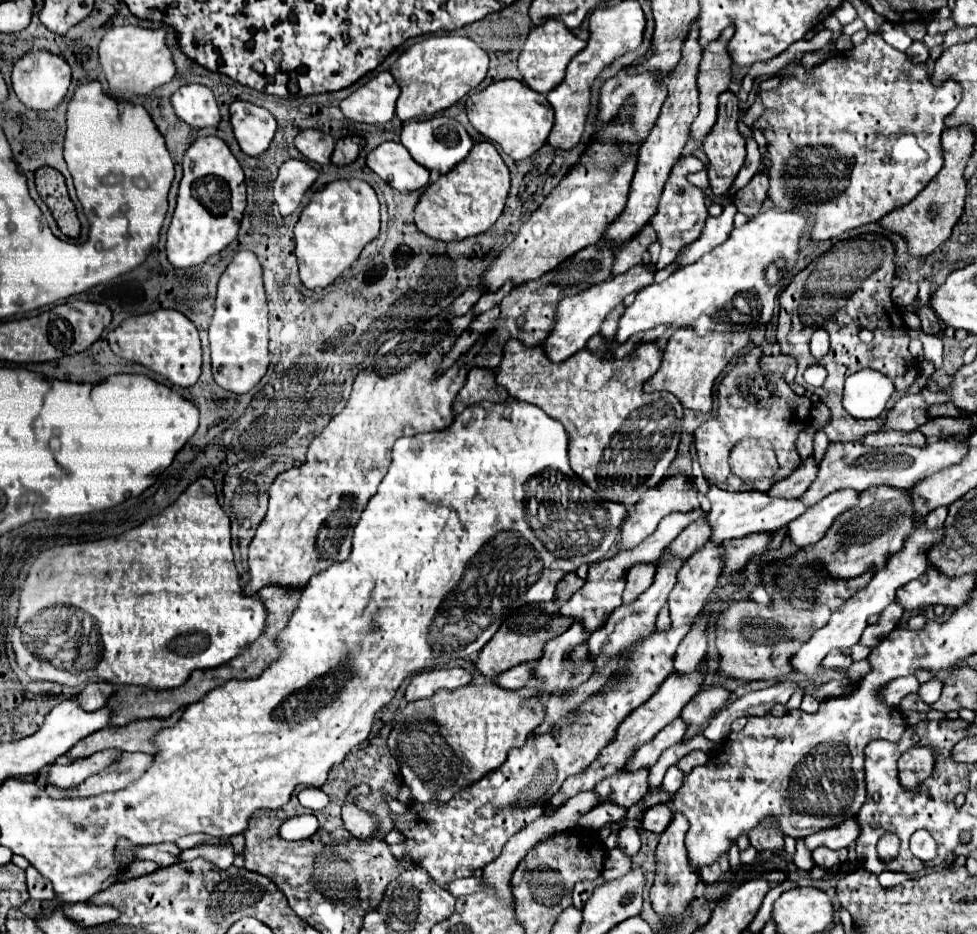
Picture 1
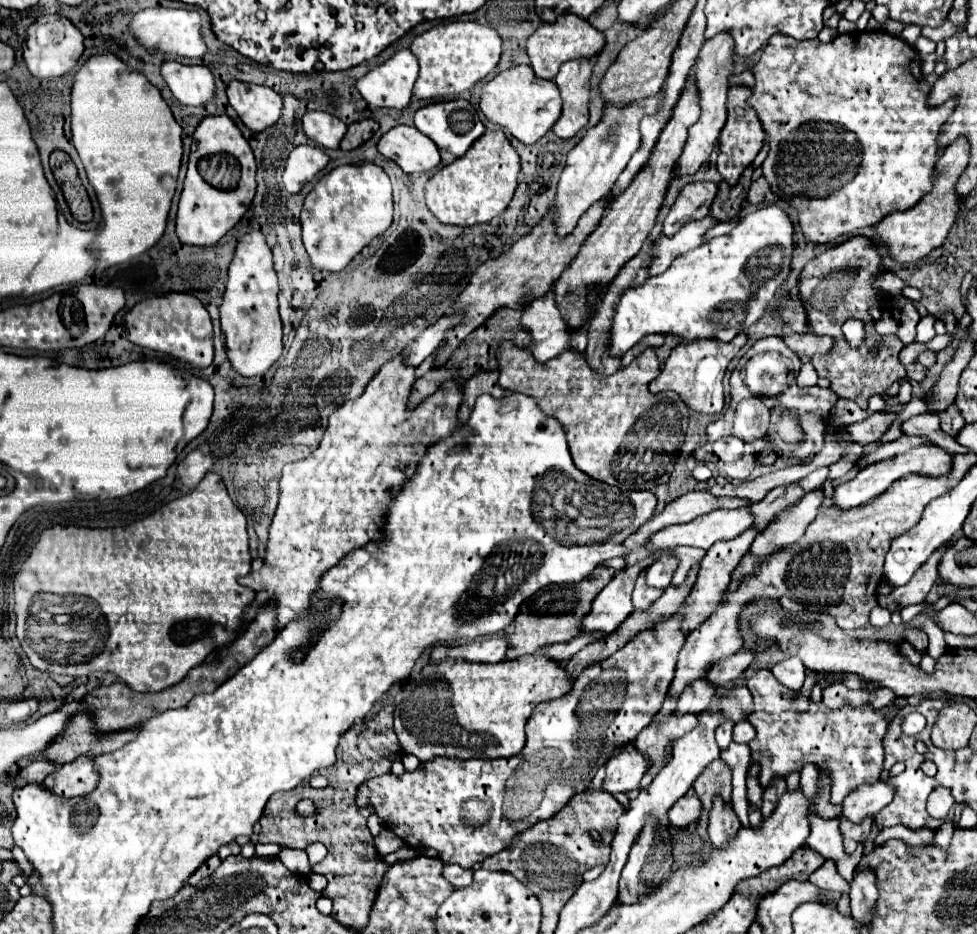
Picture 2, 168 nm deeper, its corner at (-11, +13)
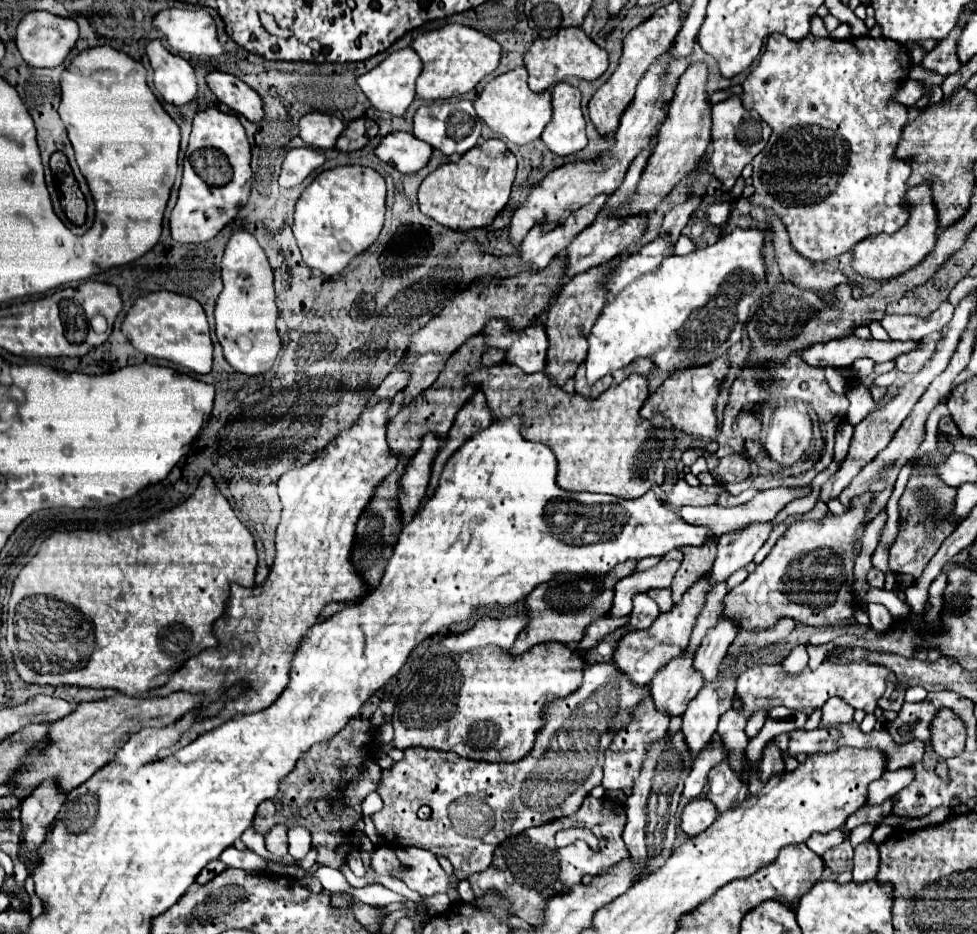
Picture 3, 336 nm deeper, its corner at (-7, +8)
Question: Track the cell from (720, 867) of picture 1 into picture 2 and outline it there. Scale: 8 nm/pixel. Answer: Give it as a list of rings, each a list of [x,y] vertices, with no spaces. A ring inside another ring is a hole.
[[[722,797],[712,799],[712,809],[710,809],[710,825],[708,825],[708,835],[714,845],[722,845],[728,835],[736,835],[740,829],[738,815],[734,813],[732,803],[726,803]]]

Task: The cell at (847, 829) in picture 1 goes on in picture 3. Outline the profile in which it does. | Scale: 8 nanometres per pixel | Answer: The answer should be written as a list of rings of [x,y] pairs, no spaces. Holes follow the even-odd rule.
[[[910,768],[886,772],[880,780],[874,780],[868,784],[866,804],[870,804],[870,806],[882,804],[884,800],[898,794],[904,786],[908,786],[908,782],[912,782],[912,770]]]

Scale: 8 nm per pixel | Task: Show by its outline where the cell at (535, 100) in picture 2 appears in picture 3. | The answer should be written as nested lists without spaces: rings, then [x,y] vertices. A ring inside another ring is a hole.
[[[516,68],[512,72],[500,74],[492,82],[486,84],[484,92],[474,102],[476,114],[488,124],[488,128],[494,134],[504,136],[506,140],[520,144],[520,146],[538,140],[542,130],[546,128],[546,124],[550,122],[550,116],[552,116],[550,92],[548,90],[546,92],[532,92],[526,84],[526,78],[528,78],[526,68]]]

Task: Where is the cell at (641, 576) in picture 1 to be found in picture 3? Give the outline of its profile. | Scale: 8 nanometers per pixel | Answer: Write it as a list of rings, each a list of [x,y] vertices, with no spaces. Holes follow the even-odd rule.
[[[636,594],[632,598],[632,602],[634,602],[634,610],[630,614],[630,622],[628,624],[632,628],[636,628],[636,630],[642,630],[642,628],[652,626],[652,622],[660,614],[656,602],[652,602],[652,598],[648,594]]]

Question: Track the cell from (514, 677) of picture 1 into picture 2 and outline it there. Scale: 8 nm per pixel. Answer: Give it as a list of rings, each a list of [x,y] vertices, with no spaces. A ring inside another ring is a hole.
[[[578,635],[576,639],[572,639],[572,641],[568,641],[568,643],[564,643],[564,645],[550,645],[550,647],[546,647],[542,653],[544,655],[548,655],[548,657],[556,657],[556,661],[570,661],[570,657],[576,653],[576,651],[580,651],[584,645],[588,645],[588,639],[584,637],[584,635]]]

